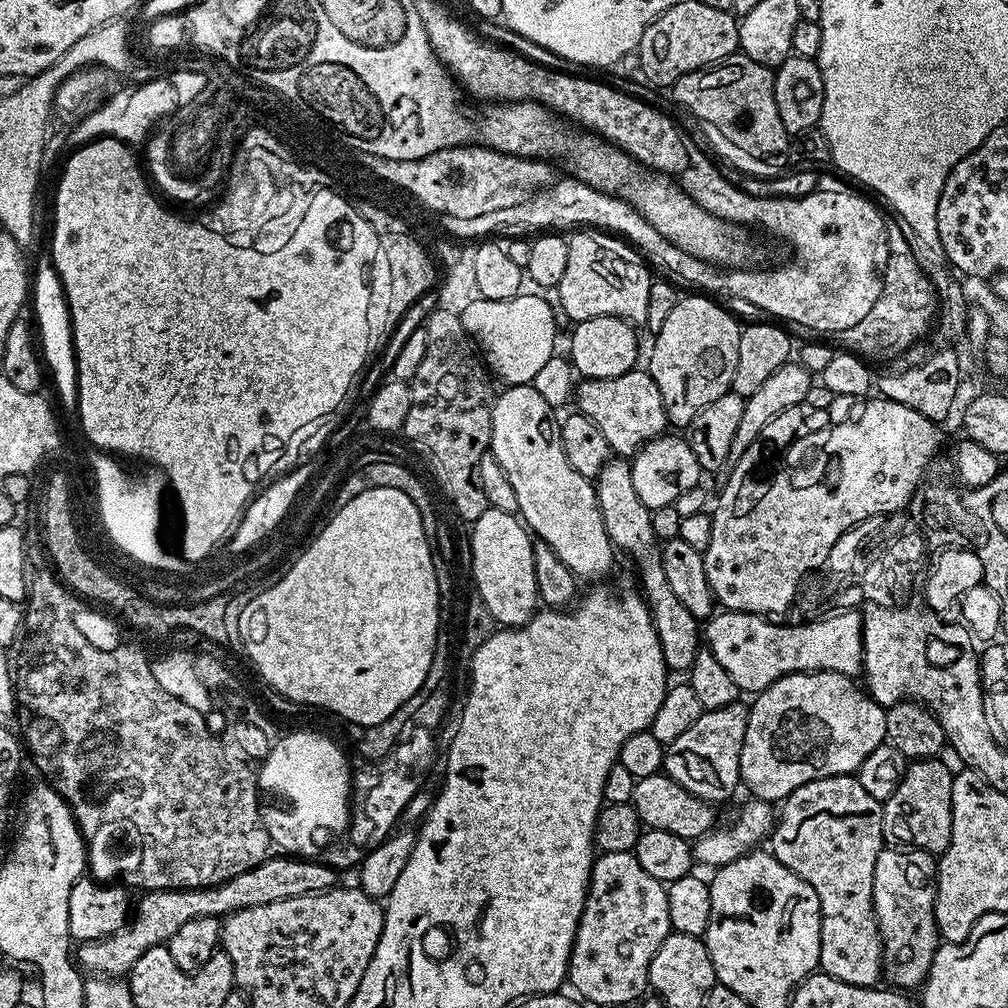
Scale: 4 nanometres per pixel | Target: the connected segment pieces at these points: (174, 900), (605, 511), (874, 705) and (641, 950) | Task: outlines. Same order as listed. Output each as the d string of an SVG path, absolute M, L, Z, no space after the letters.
M288 854L273 855L271 860L262 862L257 868L246 870L234 878L224 881L222 884L214 884L210 888L193 888L191 890L148 890L143 893L140 905L135 905L134 915L128 923L113 936L105 936L103 940L90 940L79 945L75 949L74 960L85 973L109 978L124 978L131 972L134 962L146 954L146 950L163 945L178 930L178 926L190 922L190 918L199 916L215 916L217 918L227 917L229 914L249 908L250 906L262 906L266 902L278 902L286 898L298 898L311 892L326 892L337 883L337 869L327 863L316 861L316 858L293 858Z
M609 458L594 478L594 487L608 541L617 553L625 552L640 571L638 588L648 604L654 630L658 634L658 646L662 646L662 658L669 673L687 673L702 648L702 624L694 614L690 614L690 610L686 610L686 606L682 606L682 602L678 602L670 581L666 579L666 570L662 570L661 545L652 522L653 511L647 508L634 490L631 463L624 458Z
M792 672L788 676L778 678L778 682L774 682L770 687L764 689L755 697L756 701L751 701L748 710L748 725L746 726L746 738L742 742L742 754L740 755L740 778L743 787L748 787L753 797L757 800L767 802L783 802L784 799L794 790L798 790L798 786L802 786L806 782L814 782L818 778L830 778L831 776L851 776L859 773L862 762L866 762L866 758L870 754L874 754L874 750L880 744L885 743L884 735L886 734L886 708L885 705L878 703L868 695L867 691L853 677L843 676L837 672Z
M635 851L600 852L592 862L588 893L568 959L571 991L592 1004L639 1001L649 991L650 962L671 931L666 884L639 865Z

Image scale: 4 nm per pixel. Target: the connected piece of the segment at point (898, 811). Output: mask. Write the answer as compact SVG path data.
M936 758L909 763L894 794L883 801L885 833L901 840L896 842L904 846L923 848L933 854L945 852L952 837L952 778Z

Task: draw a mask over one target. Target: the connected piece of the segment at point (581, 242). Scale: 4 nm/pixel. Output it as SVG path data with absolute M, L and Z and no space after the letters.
M603 230L573 232L576 233L567 237L570 254L559 286L567 319L579 322L586 318L617 316L633 326L643 326L654 279L653 273L648 273L650 268L644 257L631 244Z

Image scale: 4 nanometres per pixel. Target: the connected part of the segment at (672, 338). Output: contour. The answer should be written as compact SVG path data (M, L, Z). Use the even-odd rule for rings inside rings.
M681 298L676 303L676 308L670 310L670 314L666 318L666 322L662 322L662 330L655 333L654 339L656 340L652 344L652 365L650 365L650 371L654 382L658 386L658 394L662 394L662 406L666 410L668 415L669 425L674 429L680 428L680 430L687 429L688 425L694 422L694 418L698 418L698 414L702 410L706 410L706 406L710 406L710 402L714 402L714 398L722 398L722 394L726 394L730 391L732 386L732 371L734 366L738 366L738 338L740 337L741 325L739 323L732 324L732 320L728 316L724 316L724 312L720 308L716 308L717 301L712 298L700 298L704 300L688 300L688 298Z

